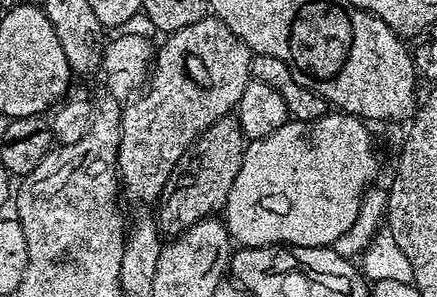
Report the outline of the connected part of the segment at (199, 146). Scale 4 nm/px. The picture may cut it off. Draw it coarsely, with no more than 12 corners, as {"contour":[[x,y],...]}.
{"contour":[[236,115],[185,151],[155,204],[166,237],[224,209],[246,143]]}

